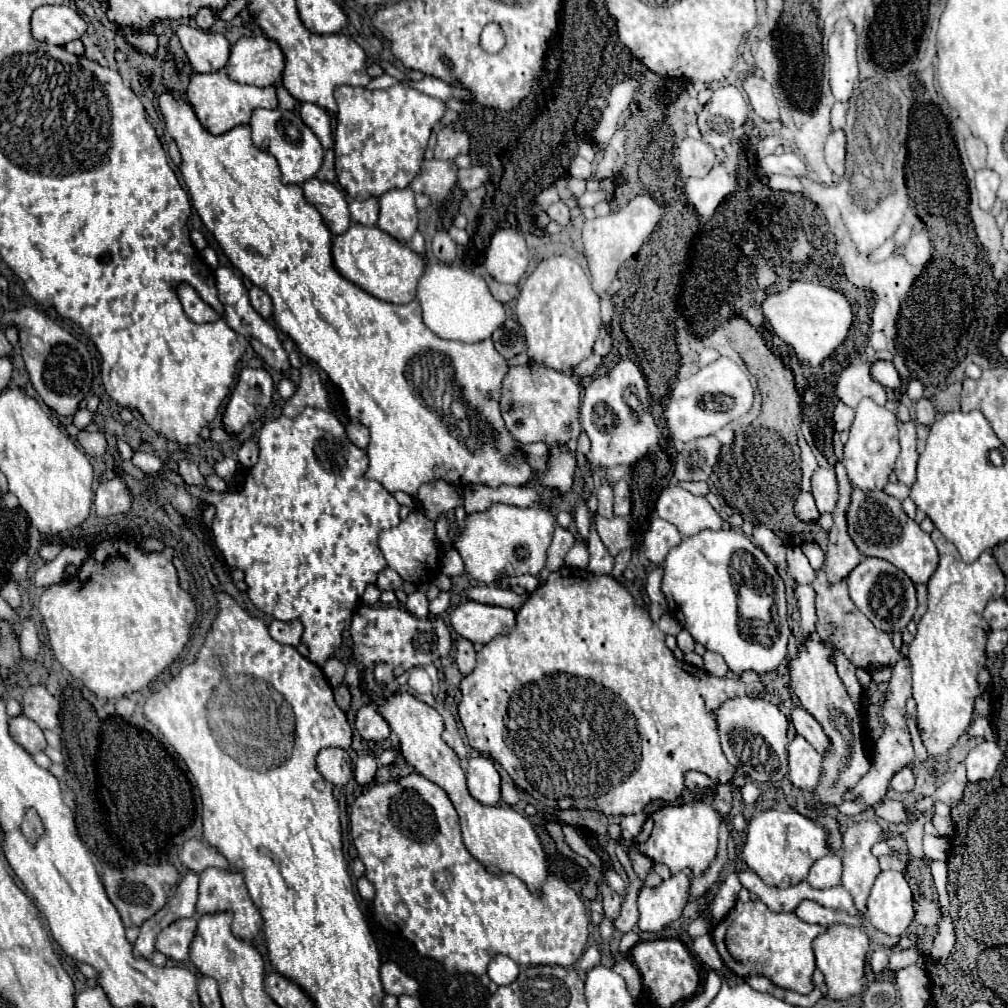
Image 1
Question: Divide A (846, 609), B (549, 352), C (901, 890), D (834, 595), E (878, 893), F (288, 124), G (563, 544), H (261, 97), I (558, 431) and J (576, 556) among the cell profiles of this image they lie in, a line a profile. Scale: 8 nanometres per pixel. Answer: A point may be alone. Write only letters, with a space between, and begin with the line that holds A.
A D
B
C E
F
G
H
I
J

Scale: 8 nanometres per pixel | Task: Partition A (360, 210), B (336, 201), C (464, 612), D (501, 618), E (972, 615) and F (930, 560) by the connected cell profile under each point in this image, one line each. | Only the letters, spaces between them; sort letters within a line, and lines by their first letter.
A
B
C D
E
F

